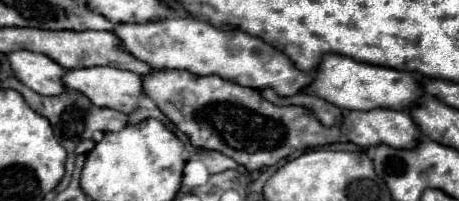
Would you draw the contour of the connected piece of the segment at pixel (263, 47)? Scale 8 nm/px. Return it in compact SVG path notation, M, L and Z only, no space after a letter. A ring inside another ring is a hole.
M171 17L165 21L153 23L121 23L113 31L127 51L137 59L149 63L153 69L185 69L195 75L221 75L233 83L241 83L253 89L273 89L281 97L293 97L299 91L305 91L313 77L295 67L295 63L265 43L263 39L245 35L237 29L217 29L207 21L189 19L189 17Z

